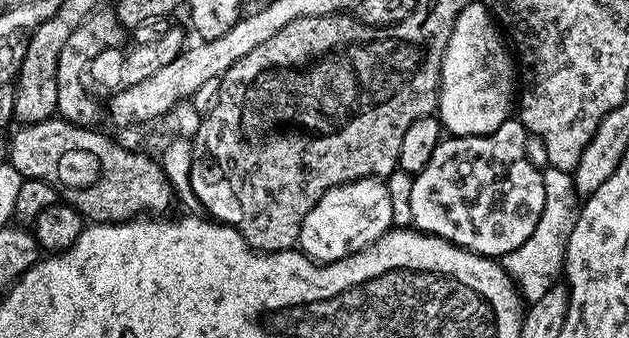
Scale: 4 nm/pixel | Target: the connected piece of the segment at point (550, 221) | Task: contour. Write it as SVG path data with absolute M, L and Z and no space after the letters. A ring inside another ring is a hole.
M548 168L543 171L543 176L546 204L542 208L538 228L530 232L530 240L526 240L522 248L514 248L514 252L504 255L502 259L502 265L508 271L509 278L529 303L542 300L542 296L546 296L548 289L557 285L564 268L564 253L568 247L568 237L574 228L578 213L578 195L576 186L572 182L572 174L567 170Z

